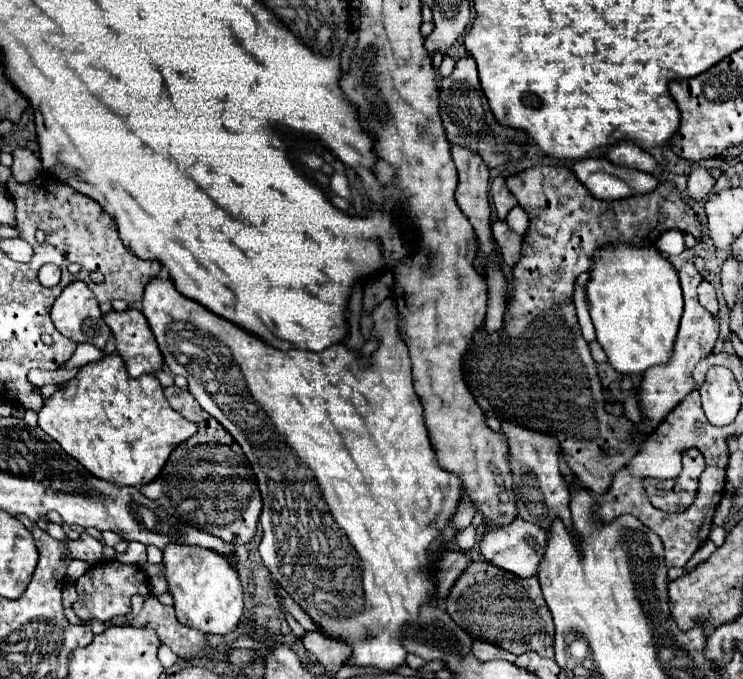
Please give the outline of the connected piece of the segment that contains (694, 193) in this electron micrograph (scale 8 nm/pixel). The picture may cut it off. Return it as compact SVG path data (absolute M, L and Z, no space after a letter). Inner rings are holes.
M694 168L688 176L686 192L688 192L690 200L702 200L704 196L708 196L712 192L714 184L716 184L716 180L706 168Z

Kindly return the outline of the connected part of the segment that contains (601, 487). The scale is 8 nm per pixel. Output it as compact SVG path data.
M534 166L506 178L506 184L516 196L518 204L526 210L530 226L522 240L520 260L512 268L512 286L504 314L504 328L498 332L486 332L480 328L474 332L472 342L462 358L462 374L486 416L496 416L498 420L516 422L522 428L556 436L566 464L570 466L580 486L594 494L604 494L612 482L614 472L630 462L642 440L628 418L606 414L604 410L604 394L596 372L596 362L586 340L582 338L572 300L576 278L590 270L594 252L604 244L620 240L632 246L654 246L656 238L660 238L660 234L670 228L702 240L704 228L692 206L680 196L672 182L660 182L650 194L612 202L592 198L592 194L566 166Z

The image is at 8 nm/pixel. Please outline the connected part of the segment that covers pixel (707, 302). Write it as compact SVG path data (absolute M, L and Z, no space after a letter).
M700 282L700 286L698 286L698 298L700 298L700 304L702 304L708 312L712 312L712 314L718 312L718 300L716 300L716 292L714 292L712 284Z

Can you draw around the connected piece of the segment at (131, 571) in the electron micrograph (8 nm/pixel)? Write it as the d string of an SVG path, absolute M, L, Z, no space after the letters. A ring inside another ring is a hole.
M102 560L94 564L84 576L76 580L76 592L78 598L72 604L72 610L80 620L100 620L100 622L110 622L114 616L126 616L130 614L130 596L140 594L144 598L150 596L150 582L146 572L140 566L132 564L120 564L118 560ZM84 594L88 602L84 602Z

